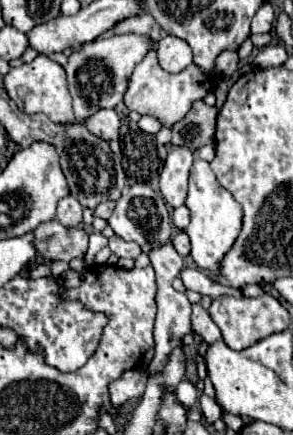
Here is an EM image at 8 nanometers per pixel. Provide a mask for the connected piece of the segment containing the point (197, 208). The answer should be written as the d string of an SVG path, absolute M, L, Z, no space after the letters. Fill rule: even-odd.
M199 157L193 161L193 167L191 167L189 195L187 195L185 205L191 211L191 223L185 229L191 239L191 257L199 269L215 271L219 269L219 257L223 257L223 253L231 249L231 245L235 243L235 237L239 235L241 205L233 199L233 195L225 187L219 185L209 163Z

